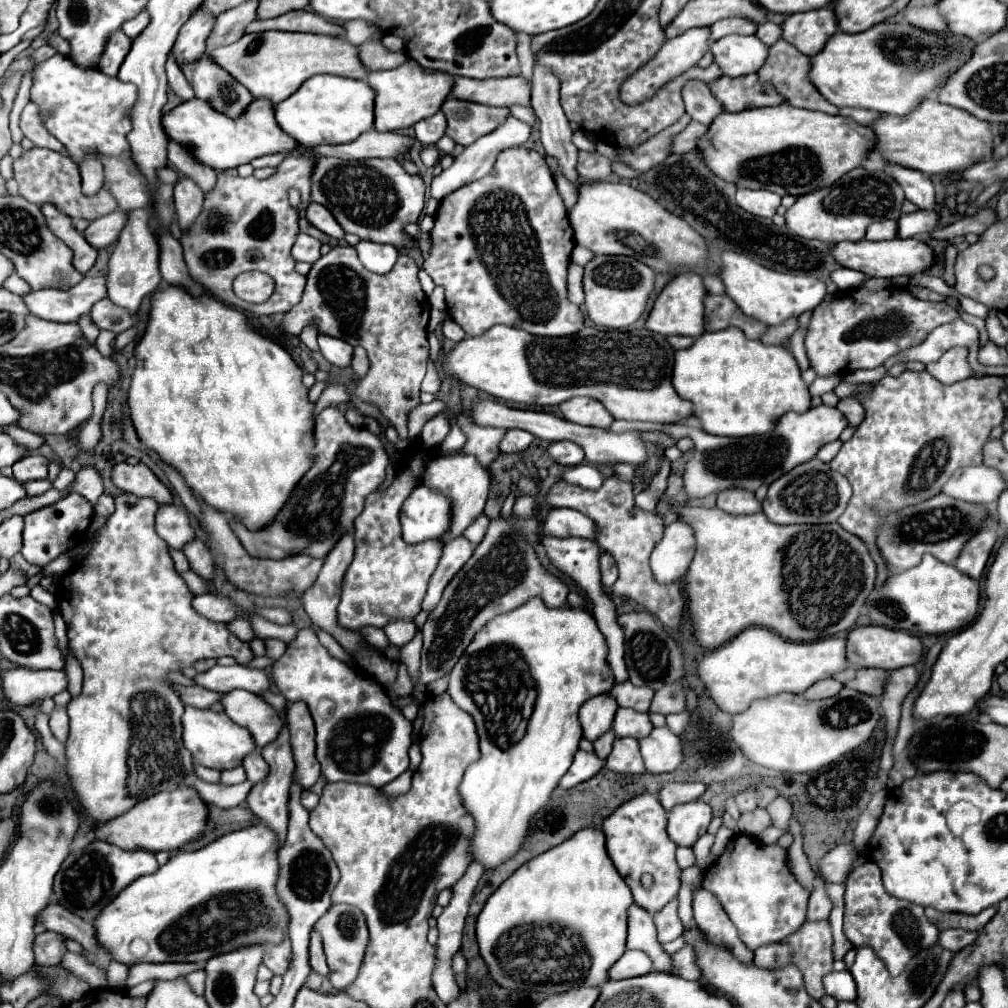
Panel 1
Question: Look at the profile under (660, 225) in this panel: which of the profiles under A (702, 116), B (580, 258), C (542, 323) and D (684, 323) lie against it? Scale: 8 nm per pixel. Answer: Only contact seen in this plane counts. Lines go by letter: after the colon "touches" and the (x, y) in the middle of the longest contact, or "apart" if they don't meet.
A: apart
B: touches (586, 247)
C: touches (571, 227)
D: touches (684, 270)

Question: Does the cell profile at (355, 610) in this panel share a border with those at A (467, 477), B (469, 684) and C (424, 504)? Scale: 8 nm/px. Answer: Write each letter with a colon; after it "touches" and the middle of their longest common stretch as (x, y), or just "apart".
A: touches (425, 469)
B: apart
C: touches (400, 523)

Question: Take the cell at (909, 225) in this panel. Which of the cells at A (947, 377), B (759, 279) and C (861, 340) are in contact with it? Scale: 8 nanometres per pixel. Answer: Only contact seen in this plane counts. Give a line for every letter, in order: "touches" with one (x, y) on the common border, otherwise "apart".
A: apart
B: apart
C: apart

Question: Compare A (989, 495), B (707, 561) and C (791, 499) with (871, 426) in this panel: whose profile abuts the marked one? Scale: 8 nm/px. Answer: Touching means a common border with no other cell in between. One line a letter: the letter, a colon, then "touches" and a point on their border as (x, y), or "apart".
A: touches (955, 471)
B: touches (865, 545)
C: touches (849, 485)

